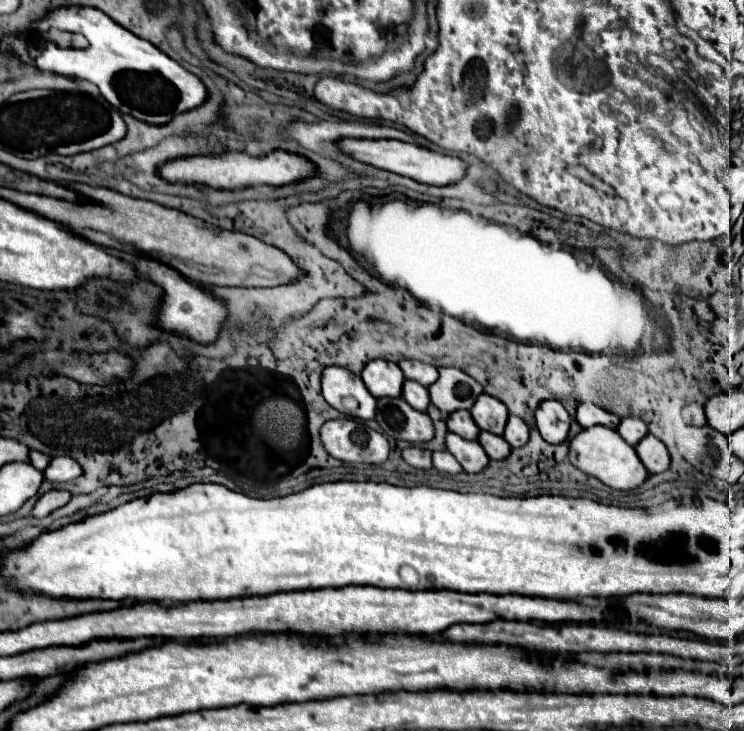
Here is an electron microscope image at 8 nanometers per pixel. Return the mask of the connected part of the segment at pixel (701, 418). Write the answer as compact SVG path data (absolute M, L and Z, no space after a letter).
M697 403L687 405L687 407L683 409L683 419L685 419L685 423L689 423L689 425L697 425L697 427L705 425L705 413L703 413L703 407L697 405Z

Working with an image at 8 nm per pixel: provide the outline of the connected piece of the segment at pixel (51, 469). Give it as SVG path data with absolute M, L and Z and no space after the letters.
M53 457L47 465L47 469L43 471L43 475L47 481L65 483L65 481L77 479L81 475L81 467L71 457Z

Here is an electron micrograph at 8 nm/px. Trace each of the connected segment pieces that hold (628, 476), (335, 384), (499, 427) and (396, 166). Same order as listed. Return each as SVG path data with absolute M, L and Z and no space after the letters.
M589 427L589 429L583 429L579 435L575 435L569 445L569 461L579 471L591 477L597 477L611 489L621 489L621 491L637 489L649 475L643 463L639 461L635 449L627 445L617 431L607 427Z
M327 367L323 371L323 397L339 413L359 419L373 419L377 411L377 399L367 391L359 375L343 367Z
M483 393L471 407L471 417L481 431L503 435L509 413L507 413L507 407L499 399Z
M345 139L345 141L341 141L341 149L343 149L345 153L353 155L355 159L365 161L365 163L371 163L371 165L375 165L375 167L379 167L379 169L393 171L393 173L411 177L411 179L415 179L415 181L429 183L429 185L439 185L439 187L453 185L453 183L461 181L463 177L467 177L467 169L469 169L467 163L465 163L463 159L459 159L459 157L443 155L443 153L437 153L437 151L431 151L431 149L413 145L413 143L403 143L403 141Z

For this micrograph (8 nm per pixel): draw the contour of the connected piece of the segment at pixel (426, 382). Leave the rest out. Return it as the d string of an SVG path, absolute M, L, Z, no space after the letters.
M407 359L407 361L401 361L399 367L401 367L405 379L417 381L417 383L421 383L423 387L429 387L429 385L437 379L437 369L431 367L431 365L427 365L427 363L421 363L421 361L411 361L411 359Z

